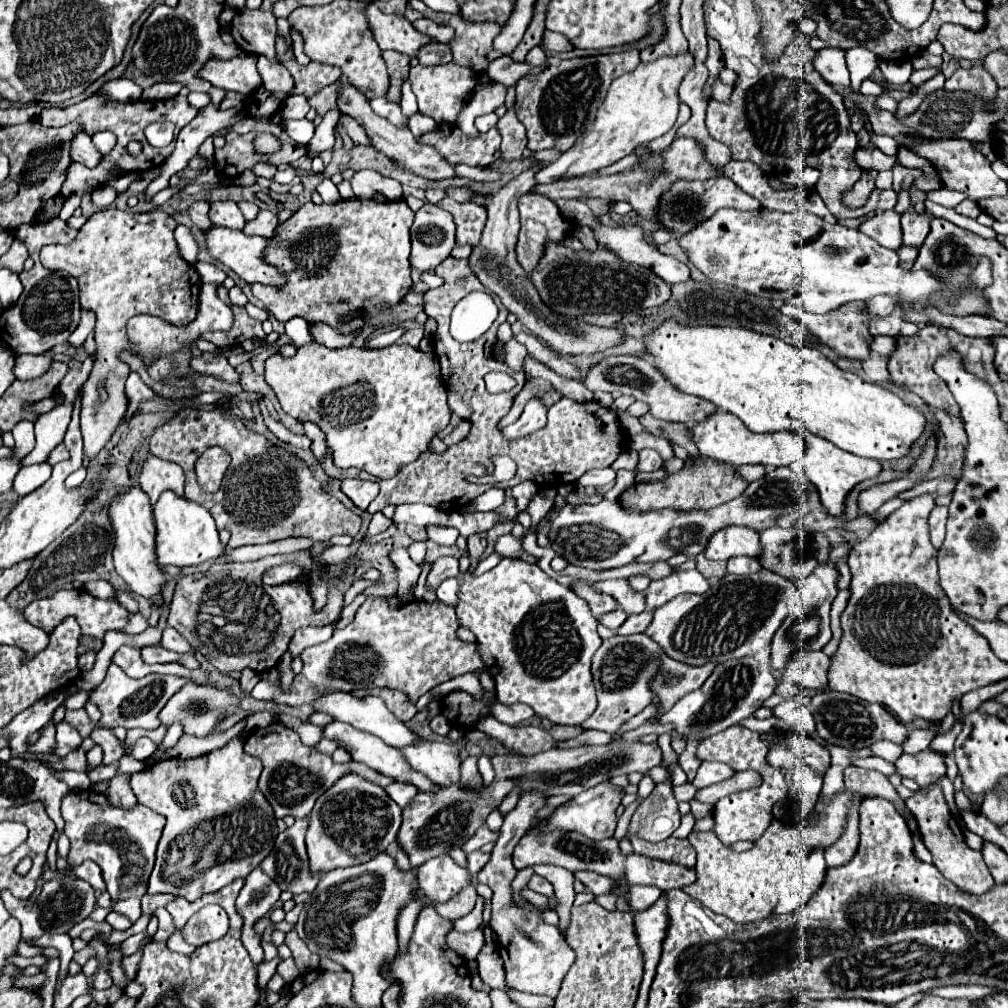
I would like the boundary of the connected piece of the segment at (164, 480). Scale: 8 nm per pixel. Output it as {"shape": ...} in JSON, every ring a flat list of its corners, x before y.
{"shape":[[150,455,142,467,140,489,150,497,152,505,164,491,174,491,178,497,184,497,184,471,176,463]]}

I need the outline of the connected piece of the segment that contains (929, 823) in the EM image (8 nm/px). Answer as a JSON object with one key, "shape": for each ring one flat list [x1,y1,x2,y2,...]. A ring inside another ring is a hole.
{"shape":[[934,783,930,787,926,787,924,791,918,791,912,797,908,797,904,803,918,823,918,831,922,835,922,841,924,841,926,849,932,853,932,863,938,867,938,871,948,881,952,881,958,889,970,891,970,893,984,893,986,889,990,889,994,885,994,879,992,879,986,863,982,861,982,853,968,849,960,829,952,829,952,827,958,827,958,823,950,815,950,809,946,805,940,785]]}

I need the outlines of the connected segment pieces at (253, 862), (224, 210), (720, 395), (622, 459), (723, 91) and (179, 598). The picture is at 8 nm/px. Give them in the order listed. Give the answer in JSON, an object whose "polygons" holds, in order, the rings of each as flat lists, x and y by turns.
{"polygons":[[[234,737,222,749,216,749,212,753,194,759,158,761,146,771,132,775,130,785,138,803,166,817,166,827,156,851,156,865,148,881,148,895,172,893,176,897,196,901,204,893,220,891,238,877,246,879,250,871,260,865,260,861,272,851,274,839,278,835,274,809,258,789,260,773,262,761,244,753,244,741]],[[218,201,212,203,210,207,210,219,218,227,228,227,228,229,238,229,242,231,246,227,246,219,240,213,238,205,232,201]],[[664,321,654,333,650,333,646,337,646,347,654,357,656,369,674,387,736,415,750,431,756,433,810,431,848,453,876,461,906,457,910,447,924,435,926,417,920,409,904,403,892,391,840,369,814,347,792,347,776,337,738,327,684,327,676,321]],[[624,451,614,463,612,467,618,471,618,469,628,469,628,471,636,471,636,465,638,465,638,451]],[[722,81,714,83,714,99,716,101,728,101,730,93,732,93,732,85,726,85]],[[298,551,290,555,264,557,252,563,214,563,206,573,182,577,174,589,168,625,182,633,192,649,202,653,222,673,242,669,264,673,266,669,276,667,280,657,288,651,294,629,306,625,332,625,338,621,340,609,344,607,344,593,338,589,330,589,328,605,322,613,314,613,310,587,304,581,274,587,264,585,262,573,268,567,282,565,286,561,296,561,302,567,314,565,310,561,310,553]]]}

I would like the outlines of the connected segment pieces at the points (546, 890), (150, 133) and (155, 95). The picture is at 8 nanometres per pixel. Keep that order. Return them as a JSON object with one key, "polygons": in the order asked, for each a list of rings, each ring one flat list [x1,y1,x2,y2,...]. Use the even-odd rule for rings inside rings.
{"polygons":[[[532,875,532,879,528,881,528,887,536,893,542,893,546,897,552,897,554,895,554,887,544,879,544,877,538,877,538,875]],[[150,123,144,135,152,147,168,147,174,139,174,125,170,123]],[[160,82,154,84,144,90,141,100,142,101,158,101,166,100,178,95,180,90,184,87,183,84,178,82]]]}

